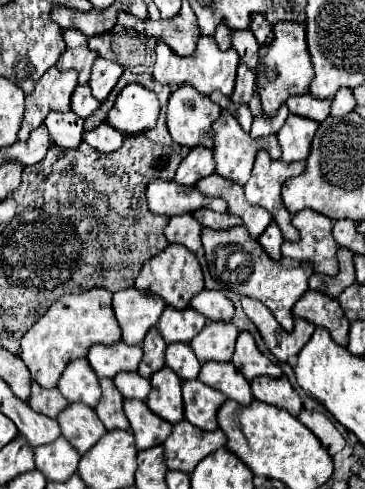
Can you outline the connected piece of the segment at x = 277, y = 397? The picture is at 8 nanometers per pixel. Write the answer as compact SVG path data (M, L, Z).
M258 376L250 384L252 384L252 394L256 400L280 406L288 410L292 416L298 416L298 412L302 410L302 400L296 394L296 390L290 386L286 376L280 376L280 378Z

